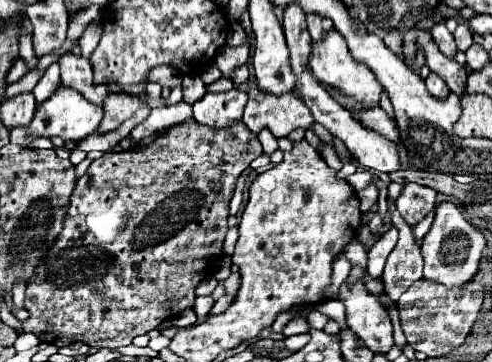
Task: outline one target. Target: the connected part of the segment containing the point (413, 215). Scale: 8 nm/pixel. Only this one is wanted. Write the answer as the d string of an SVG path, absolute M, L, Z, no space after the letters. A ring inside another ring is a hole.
M406 184L396 200L396 208L408 226L418 224L434 206L436 192L420 184Z

